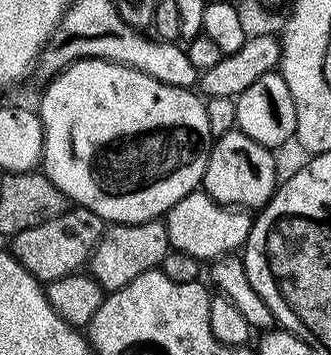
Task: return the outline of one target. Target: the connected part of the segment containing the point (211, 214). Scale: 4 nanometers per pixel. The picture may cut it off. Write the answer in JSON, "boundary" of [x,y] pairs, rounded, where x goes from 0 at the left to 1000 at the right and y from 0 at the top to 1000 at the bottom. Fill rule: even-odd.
{"boundary":[[[589,538],[556,549],[544,572],[532,572],[508,592],[495,606],[495,631],[517,701],[556,707],[598,727],[601,738],[622,741],[637,730],[680,724],[728,704],[755,659],[761,611],[752,597],[716,583],[644,566],[619,538]]]}

